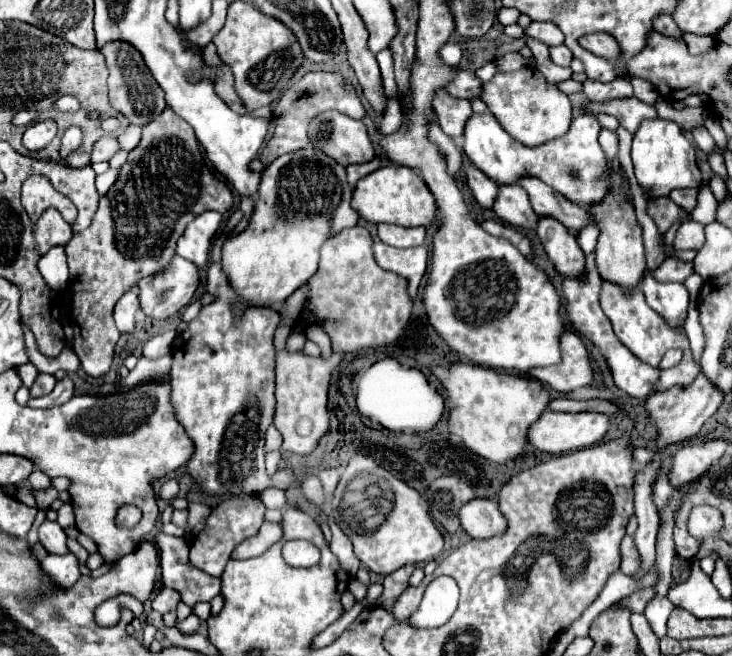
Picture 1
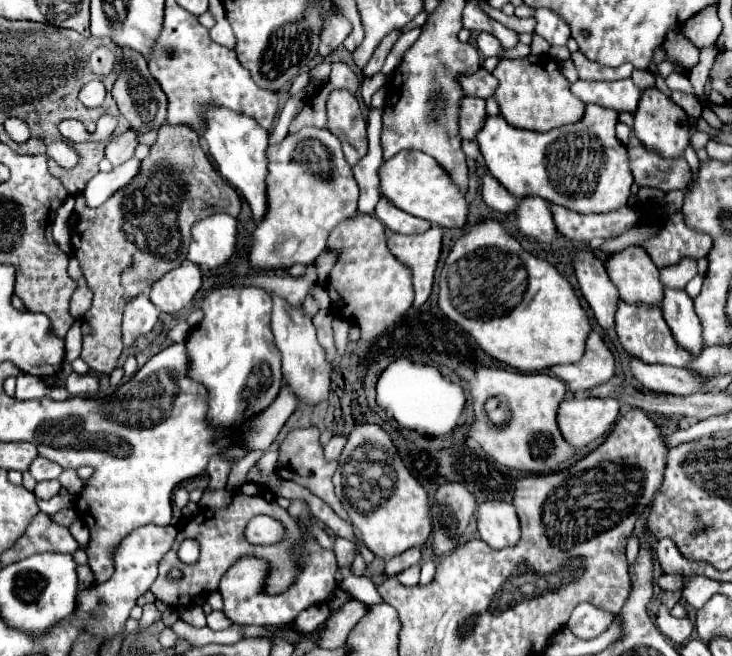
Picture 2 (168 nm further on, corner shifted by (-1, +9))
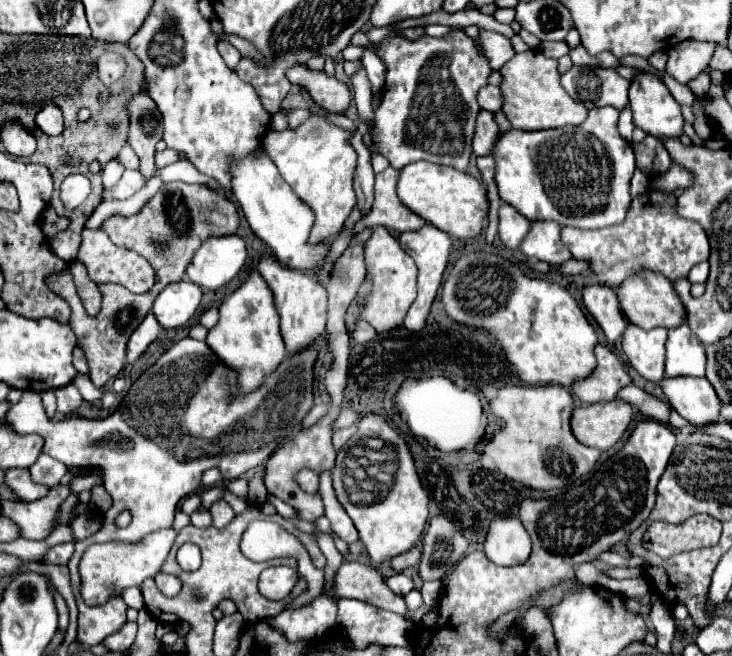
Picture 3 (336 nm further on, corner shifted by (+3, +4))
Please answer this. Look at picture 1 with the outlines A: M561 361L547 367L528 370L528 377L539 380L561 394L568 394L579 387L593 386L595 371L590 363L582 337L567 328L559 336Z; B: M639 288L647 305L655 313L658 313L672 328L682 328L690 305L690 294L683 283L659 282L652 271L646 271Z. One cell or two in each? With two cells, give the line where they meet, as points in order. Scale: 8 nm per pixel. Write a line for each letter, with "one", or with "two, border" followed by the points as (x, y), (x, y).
A: one
B: one

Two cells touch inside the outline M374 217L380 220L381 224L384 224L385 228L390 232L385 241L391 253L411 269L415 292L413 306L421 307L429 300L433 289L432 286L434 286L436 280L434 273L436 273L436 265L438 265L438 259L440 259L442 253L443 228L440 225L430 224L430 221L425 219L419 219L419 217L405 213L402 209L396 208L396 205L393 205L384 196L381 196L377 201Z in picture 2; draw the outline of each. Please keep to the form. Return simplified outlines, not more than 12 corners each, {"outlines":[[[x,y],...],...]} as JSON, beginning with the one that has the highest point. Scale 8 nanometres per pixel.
{"outlines":[[[384,196],[374,217],[390,233],[419,234],[430,221],[405,213]],[[443,228],[388,233],[385,240],[413,275],[414,307],[432,293]]]}

